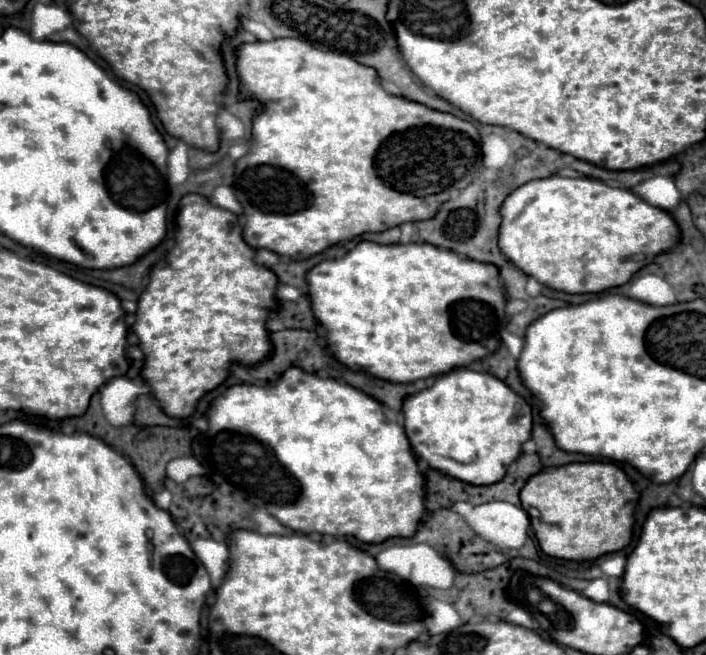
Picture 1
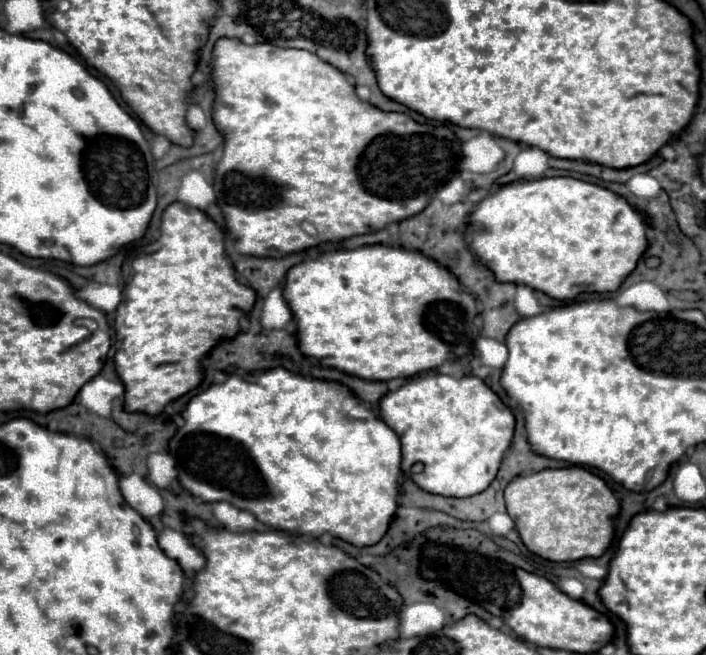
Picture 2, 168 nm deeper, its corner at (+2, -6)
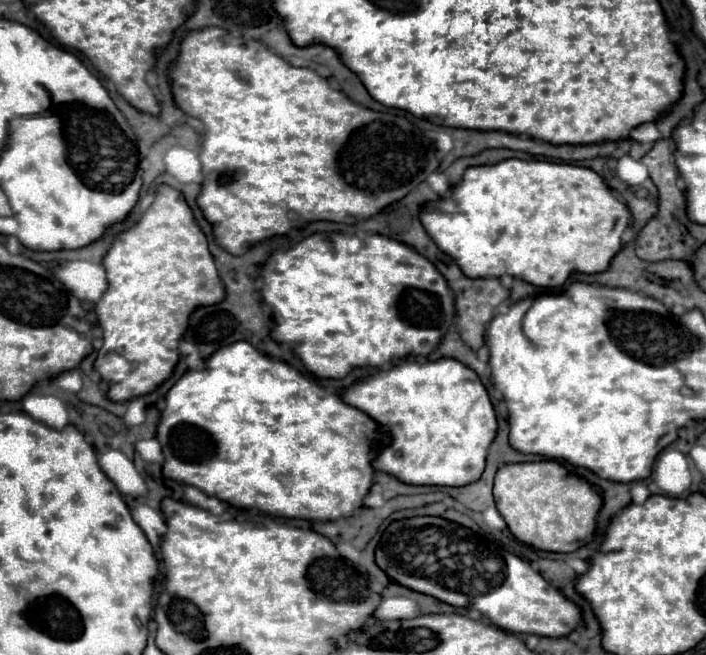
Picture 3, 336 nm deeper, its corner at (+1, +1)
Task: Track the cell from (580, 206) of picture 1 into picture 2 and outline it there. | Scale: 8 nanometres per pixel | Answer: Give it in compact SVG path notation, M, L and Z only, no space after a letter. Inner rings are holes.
M554 176L554 178L540 178L540 180L524 180L524 182L512 182L502 186L498 192L482 198L478 202L478 206L472 210L470 214L470 222L466 224L464 230L466 238L470 238L468 248L476 254L478 262L482 266L486 266L488 270L494 272L496 282L514 282L514 284L526 284L534 290L540 290L552 298L558 300L568 300L568 298L576 298L582 292L614 292L620 288L620 284L624 282L624 278L636 268L638 258L642 256L642 252L646 250L646 234L644 234L644 216L640 216L622 196L610 192L608 188L602 188L598 184L590 184L584 180L576 180L570 176Z

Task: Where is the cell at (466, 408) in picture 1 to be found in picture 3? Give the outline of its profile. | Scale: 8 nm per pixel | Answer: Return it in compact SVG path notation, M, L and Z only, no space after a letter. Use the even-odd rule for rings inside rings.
M439 359L425 365L417 361L399 361L389 369L353 383L345 391L343 401L379 421L383 431L393 439L389 447L379 449L375 459L377 471L391 473L403 483L441 487L465 487L465 483L473 483L473 479L479 479L481 471L485 471L487 451L497 437L495 407L479 375L455 359Z

